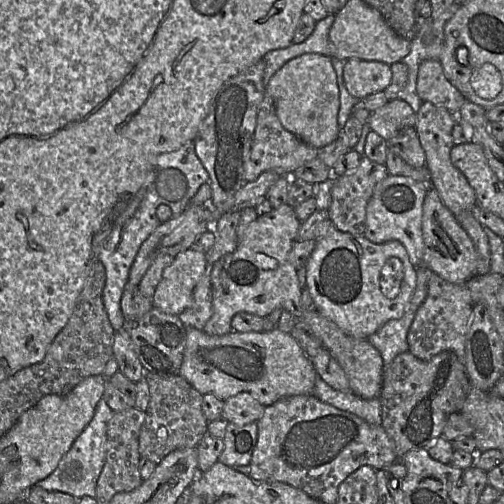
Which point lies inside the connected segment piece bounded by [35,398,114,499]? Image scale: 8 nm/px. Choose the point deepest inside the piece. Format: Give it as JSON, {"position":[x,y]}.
{"position":[77,473]}

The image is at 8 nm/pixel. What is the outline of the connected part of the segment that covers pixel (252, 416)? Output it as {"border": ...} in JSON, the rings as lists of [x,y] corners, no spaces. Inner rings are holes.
{"border":[[[241,392],[224,401],[222,415],[238,426],[257,423],[265,410],[256,398],[248,392]]]}

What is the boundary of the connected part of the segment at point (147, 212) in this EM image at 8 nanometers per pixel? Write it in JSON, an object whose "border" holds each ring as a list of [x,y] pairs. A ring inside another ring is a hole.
{"border":[[[189,141],[178,150],[157,157],[143,185],[117,216],[110,238],[106,244],[102,244],[98,256],[106,270],[103,303],[115,331],[125,329],[126,326],[120,303],[137,253],[143,242],[161,224],[156,215],[157,207],[166,204],[172,209],[173,217],[179,216],[191,204],[199,188],[207,182],[209,174],[196,154],[194,141]]]}

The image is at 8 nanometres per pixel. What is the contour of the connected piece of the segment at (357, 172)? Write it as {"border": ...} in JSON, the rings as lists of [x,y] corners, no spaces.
{"border":[[[362,155],[359,166],[342,176],[334,176],[331,190],[331,204],[328,209],[332,224],[342,232],[352,235],[364,235],[366,229],[366,209],[374,188],[381,180],[389,175],[386,165],[378,164]]]}

